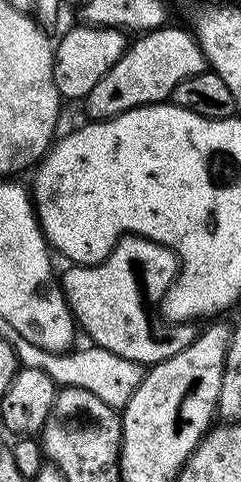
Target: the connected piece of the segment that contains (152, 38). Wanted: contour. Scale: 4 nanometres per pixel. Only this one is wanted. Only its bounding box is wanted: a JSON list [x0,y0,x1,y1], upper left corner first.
[83,25,206,120]

